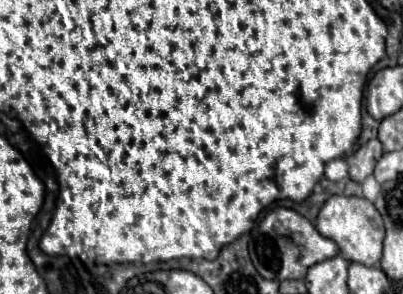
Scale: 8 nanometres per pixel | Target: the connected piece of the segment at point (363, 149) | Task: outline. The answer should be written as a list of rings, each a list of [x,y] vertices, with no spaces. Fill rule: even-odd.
[[[371,139],[365,145],[361,145],[357,151],[353,151],[351,155],[345,157],[345,161],[349,165],[349,177],[357,183],[363,183],[365,177],[369,177],[373,173],[375,163],[379,161],[381,155],[383,155],[383,149],[381,149],[379,139]]]

